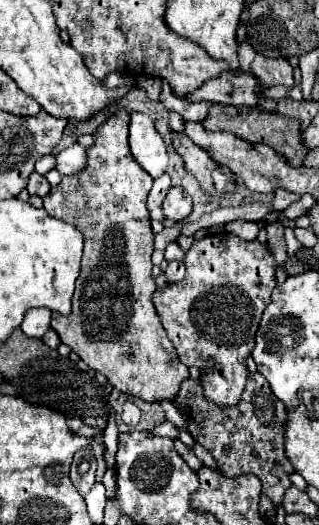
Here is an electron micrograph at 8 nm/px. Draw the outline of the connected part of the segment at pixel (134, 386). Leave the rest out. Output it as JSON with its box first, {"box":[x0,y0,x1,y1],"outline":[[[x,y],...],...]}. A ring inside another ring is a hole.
{"box":[43,111,189,403],"outline":[[[115,111],[99,127],[95,145],[87,149],[87,169],[63,177],[43,199],[45,211],[51,213],[51,217],[75,225],[85,237],[73,311],[67,317],[53,313],[51,327],[61,337],[61,343],[79,353],[79,357],[93,371],[101,373],[109,385],[147,403],[161,403],[177,397],[189,371],[175,357],[175,347],[151,301],[157,289],[151,275],[153,231],[147,211],[147,195],[153,177],[143,173],[131,157],[127,125],[129,111]]]}

